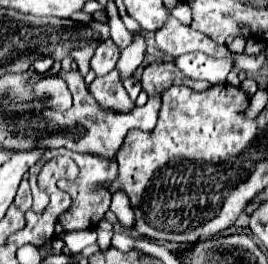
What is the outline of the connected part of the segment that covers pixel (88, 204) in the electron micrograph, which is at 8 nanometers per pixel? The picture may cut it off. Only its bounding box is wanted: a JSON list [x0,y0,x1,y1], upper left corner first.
[28,148,118,230]

